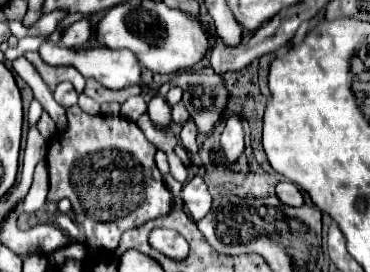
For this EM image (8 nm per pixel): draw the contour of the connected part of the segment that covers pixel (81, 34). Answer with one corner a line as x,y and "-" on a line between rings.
81,19
63,29
59,43
63,43
65,47
81,47
89,41
89,37
91,37
91,25
87,19

